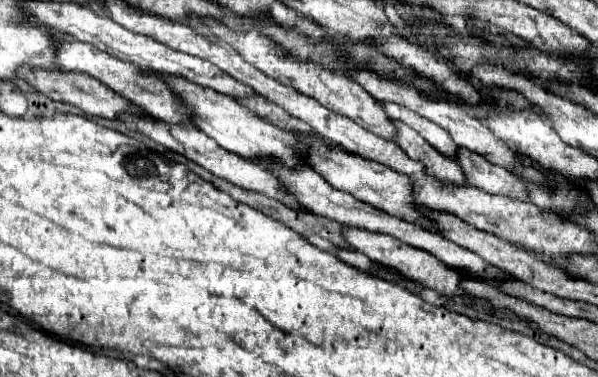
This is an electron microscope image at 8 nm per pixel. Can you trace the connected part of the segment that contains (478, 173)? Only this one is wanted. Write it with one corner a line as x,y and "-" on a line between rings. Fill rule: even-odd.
458,148
456,162
462,168
464,182
468,186
476,186
490,194
506,194
510,198
530,202
524,184
518,178
514,178
506,168
490,164
486,158
466,148

